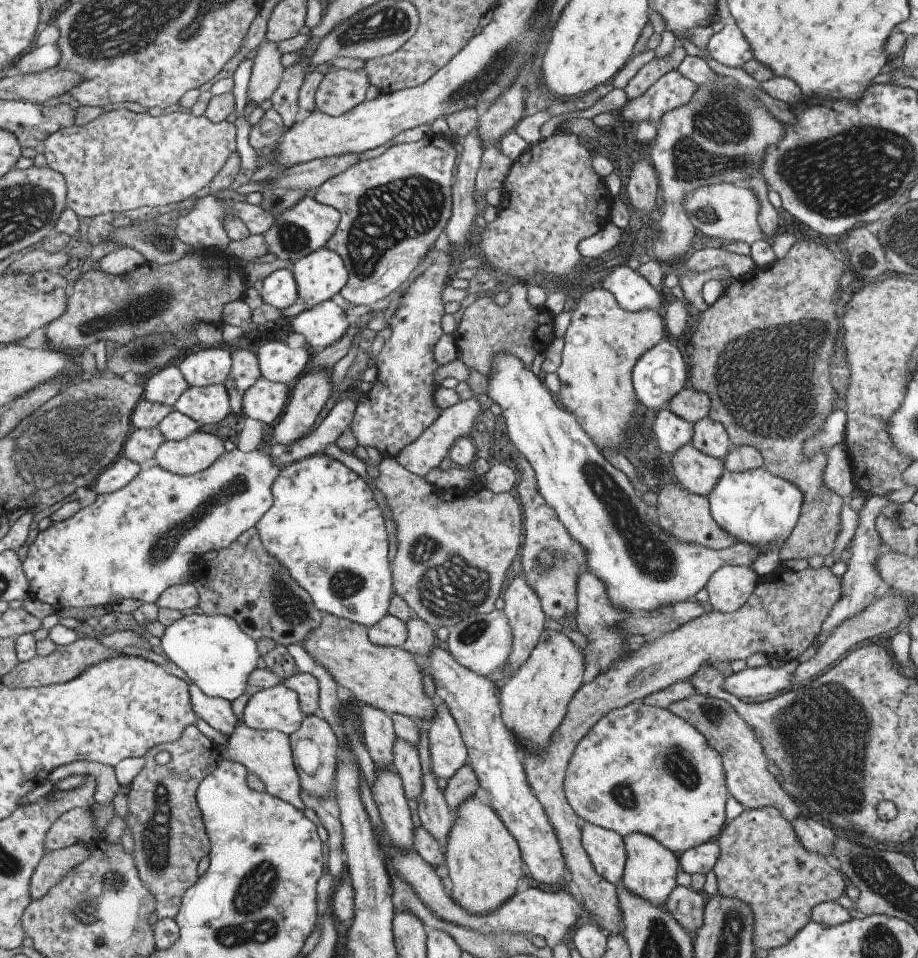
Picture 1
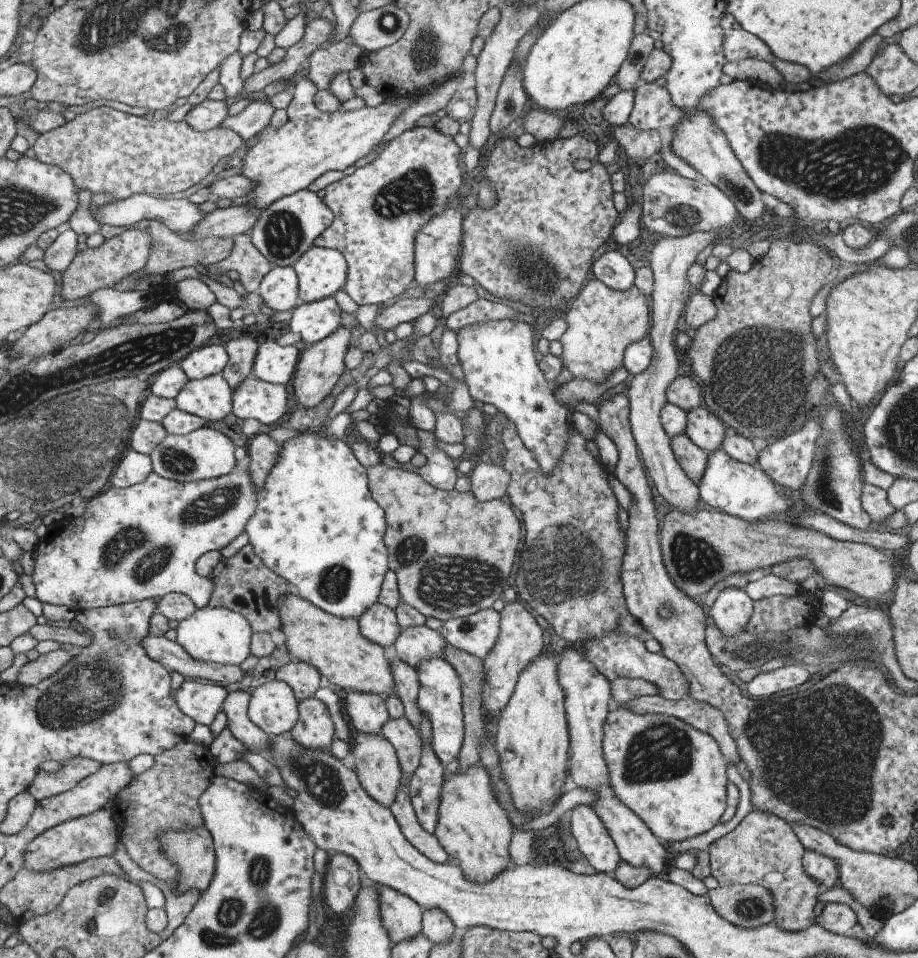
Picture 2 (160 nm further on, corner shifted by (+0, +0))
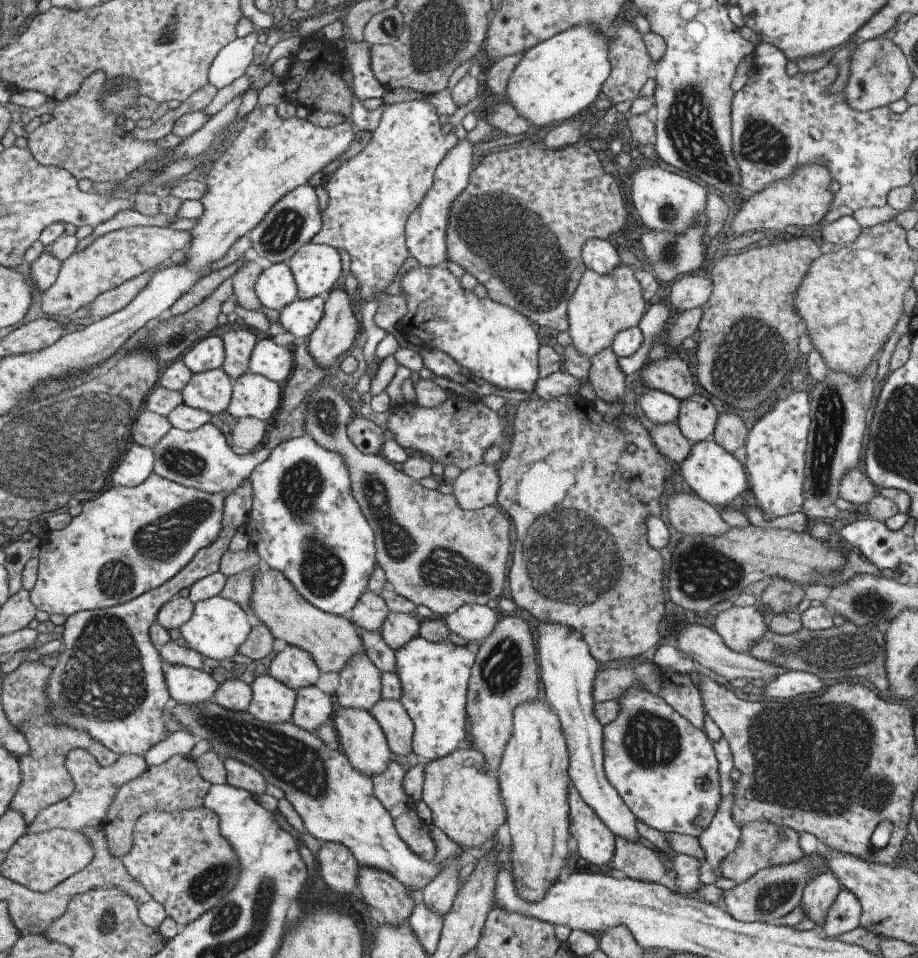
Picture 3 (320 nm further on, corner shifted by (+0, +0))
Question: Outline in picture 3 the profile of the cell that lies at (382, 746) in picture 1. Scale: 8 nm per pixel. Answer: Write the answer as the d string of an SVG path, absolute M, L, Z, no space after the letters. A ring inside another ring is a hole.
M365 654L347 660L339 672L339 684L335 689L335 700L341 708L357 708L368 711L380 696L381 676Z

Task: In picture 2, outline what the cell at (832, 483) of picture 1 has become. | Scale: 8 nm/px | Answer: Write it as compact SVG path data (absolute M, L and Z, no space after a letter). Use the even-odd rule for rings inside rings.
M721 449L708 454L707 468L697 488L698 496L705 504L729 516L741 518L745 522L776 519L779 514L793 507L794 493L789 491L789 488L775 484L757 466L731 460Z

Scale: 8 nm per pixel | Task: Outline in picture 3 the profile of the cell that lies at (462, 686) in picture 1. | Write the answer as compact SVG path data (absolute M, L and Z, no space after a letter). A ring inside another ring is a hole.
M389 611L387 620L383 620L379 634L383 641L395 651L411 638L419 636L419 619L410 614L395 614Z

